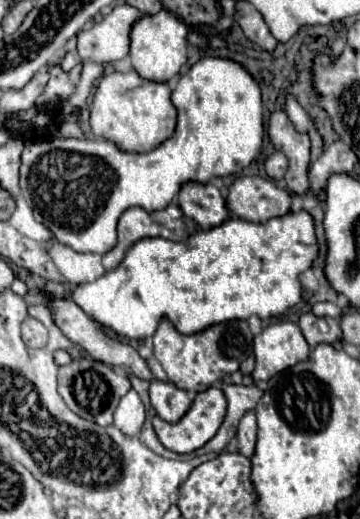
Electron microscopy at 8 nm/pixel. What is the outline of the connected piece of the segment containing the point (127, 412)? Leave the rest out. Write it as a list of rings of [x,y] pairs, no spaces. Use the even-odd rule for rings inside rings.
[[[131,389],[119,403],[117,411],[115,411],[115,427],[119,431],[123,431],[129,437],[135,437],[145,421],[145,407],[139,399],[139,395]]]

